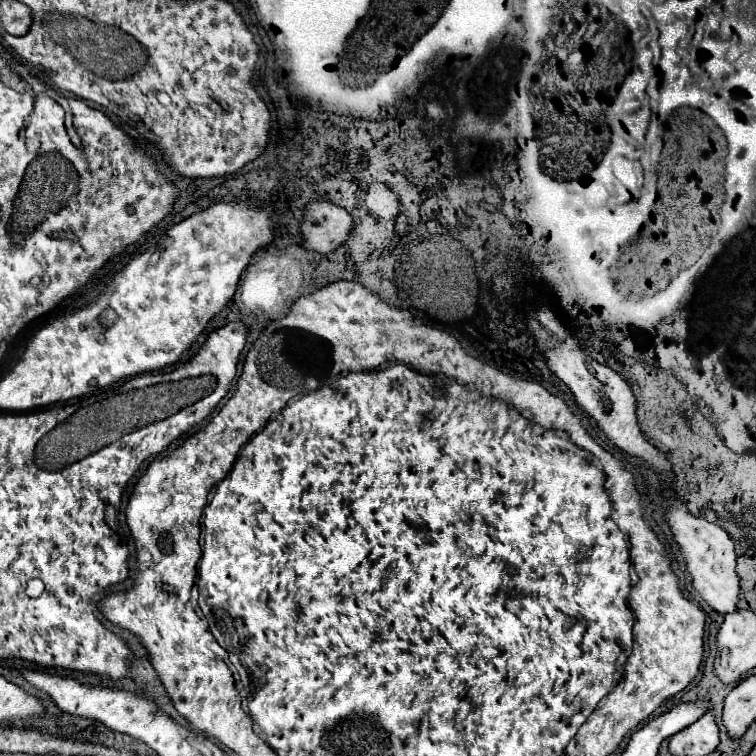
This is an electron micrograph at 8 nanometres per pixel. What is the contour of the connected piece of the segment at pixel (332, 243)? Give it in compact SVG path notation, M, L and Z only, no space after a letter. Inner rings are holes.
M318 200L306 206L306 218L302 224L304 244L320 254L330 254L346 244L354 232L354 218L348 210Z

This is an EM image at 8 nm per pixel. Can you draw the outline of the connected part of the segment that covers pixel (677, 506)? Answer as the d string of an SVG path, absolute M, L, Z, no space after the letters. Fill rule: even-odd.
M670 500L670 510L668 510L668 524L672 528L674 540L682 548L682 556L686 560L688 572L692 576L692 586L700 592L700 596L716 610L722 614L730 614L738 610L740 602L740 578L736 574L736 552L734 552L734 542L730 536L716 524L692 516L682 502Z

